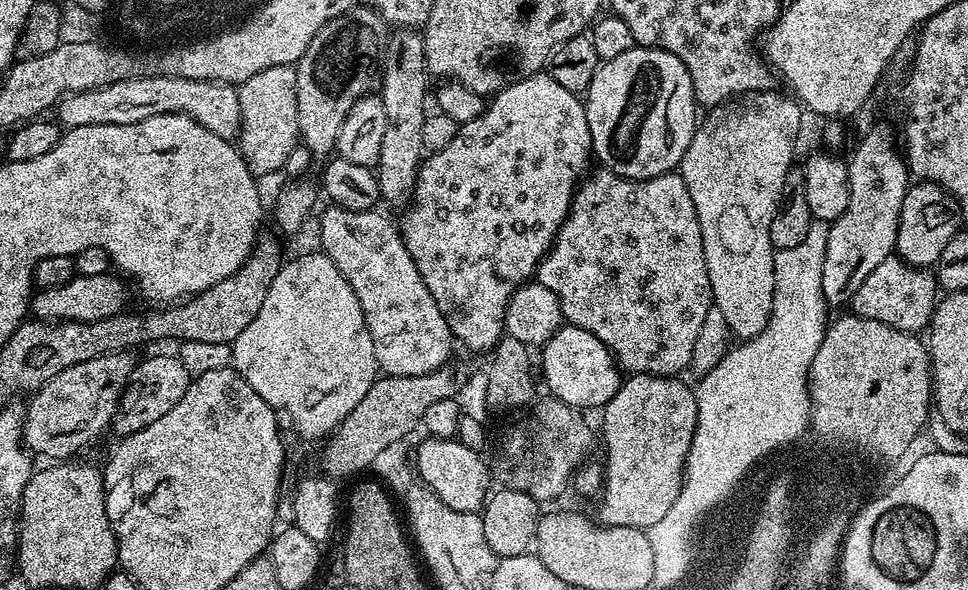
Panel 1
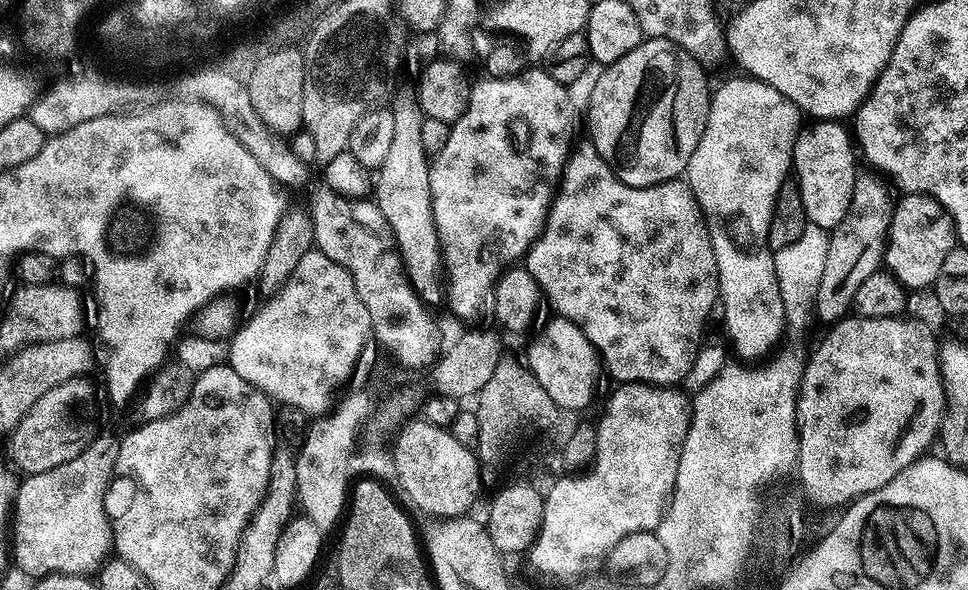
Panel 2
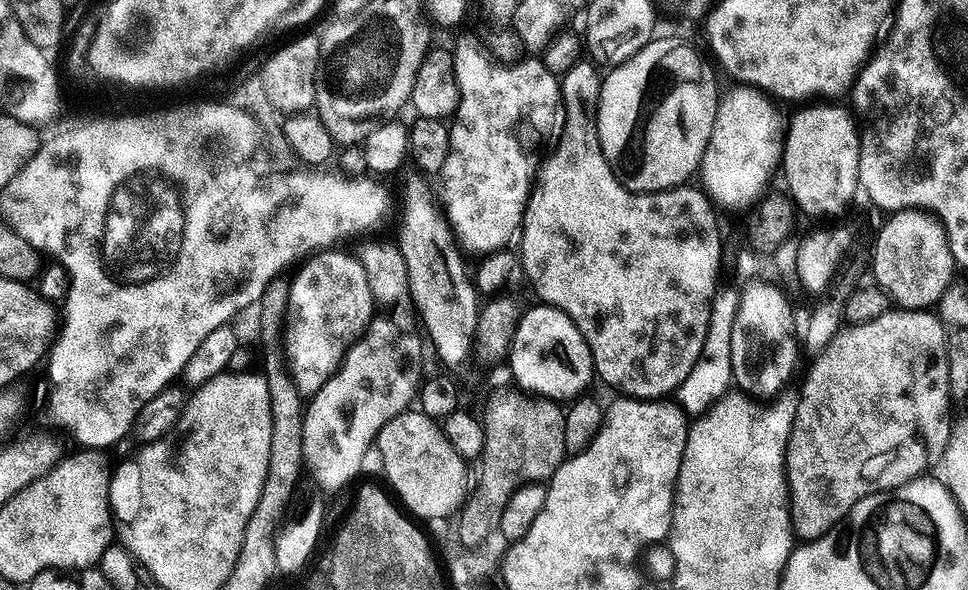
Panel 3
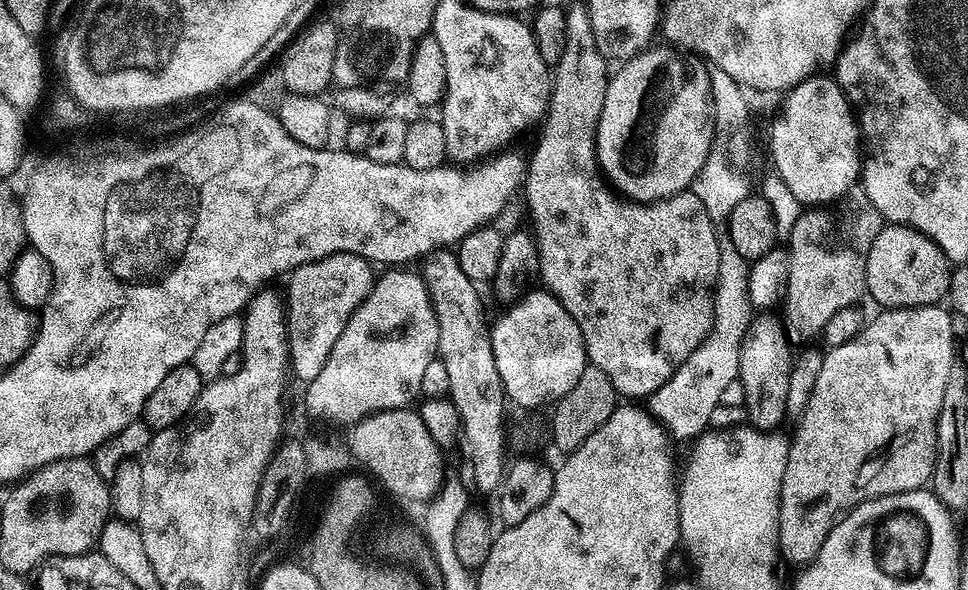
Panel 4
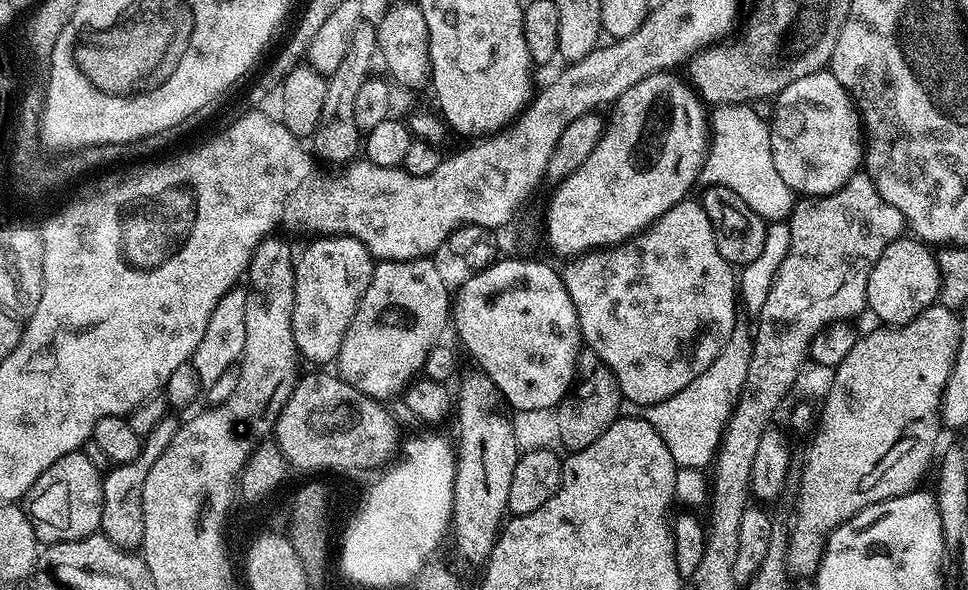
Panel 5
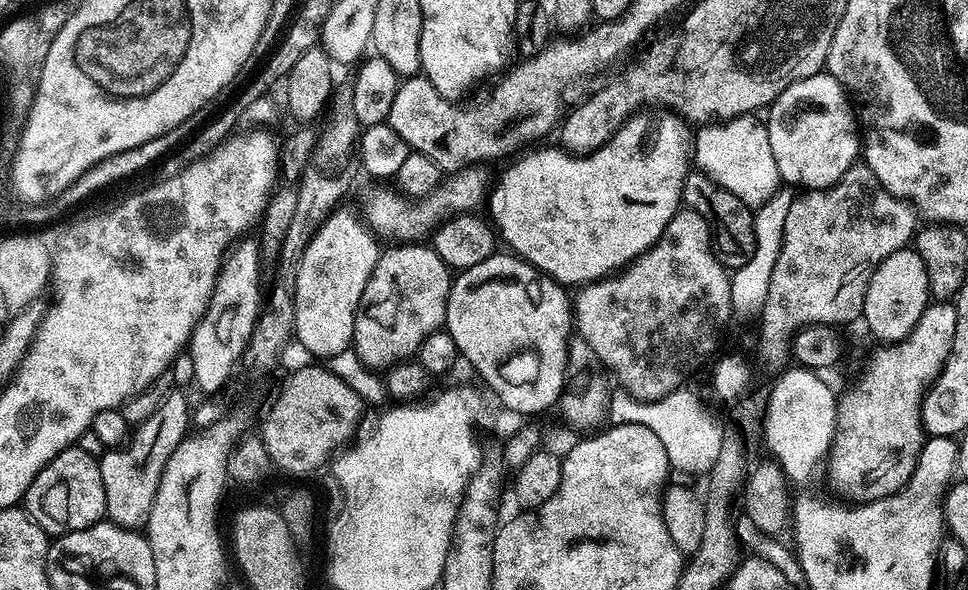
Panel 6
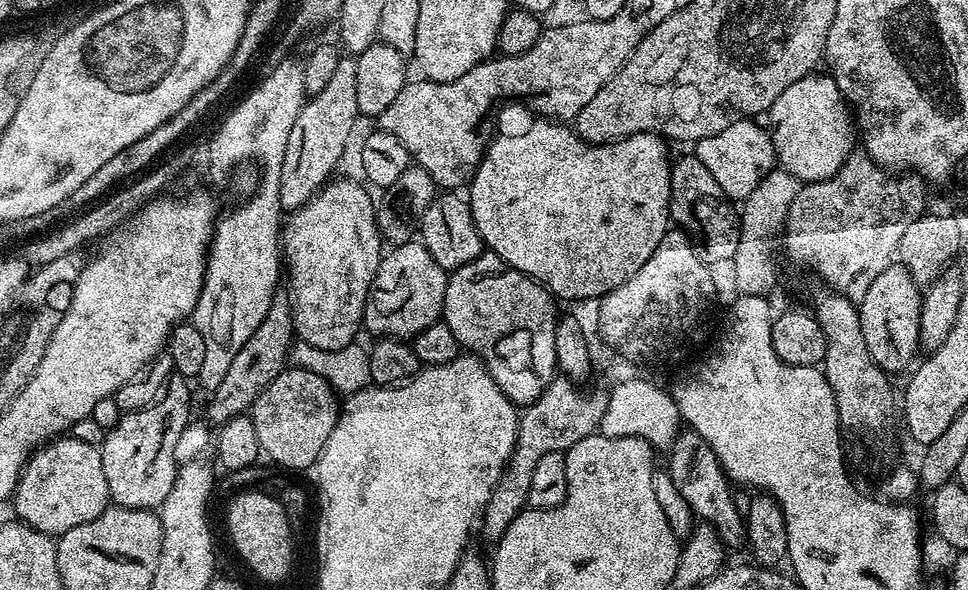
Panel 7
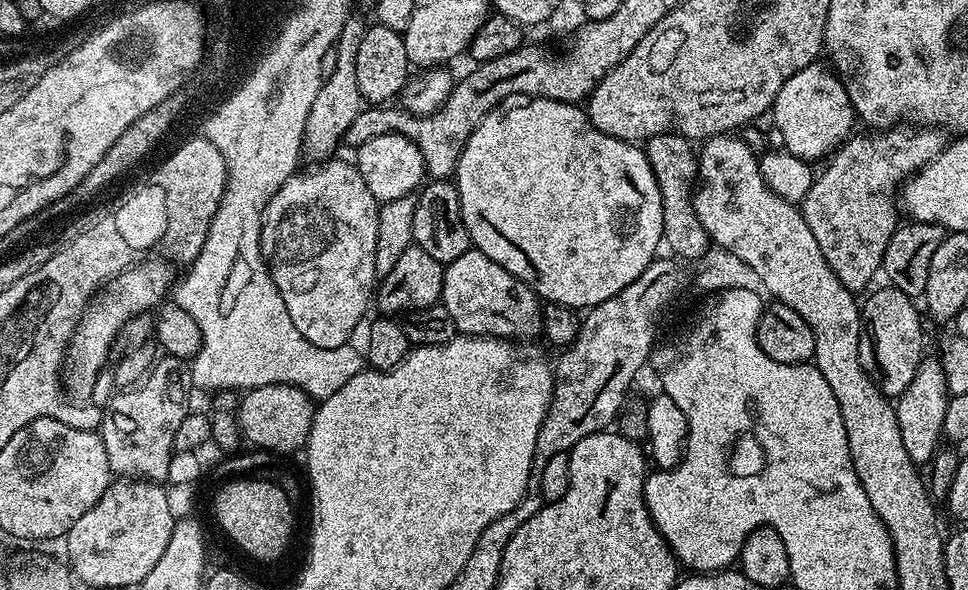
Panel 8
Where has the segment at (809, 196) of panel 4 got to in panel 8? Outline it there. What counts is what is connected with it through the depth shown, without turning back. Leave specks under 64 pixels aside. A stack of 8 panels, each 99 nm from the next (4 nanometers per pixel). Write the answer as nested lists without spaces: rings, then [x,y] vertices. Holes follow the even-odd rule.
[[[817,62],[798,70],[798,74],[791,76],[782,86],[782,90],[778,90],[778,98],[771,107],[776,119],[775,131],[780,132],[781,138],[784,139],[783,147],[790,154],[807,162],[815,162],[814,160],[820,159],[823,161],[829,154],[835,153],[836,149],[848,139],[853,131],[854,113],[850,98],[844,89],[844,83],[831,67],[825,66],[823,68],[822,64]]]

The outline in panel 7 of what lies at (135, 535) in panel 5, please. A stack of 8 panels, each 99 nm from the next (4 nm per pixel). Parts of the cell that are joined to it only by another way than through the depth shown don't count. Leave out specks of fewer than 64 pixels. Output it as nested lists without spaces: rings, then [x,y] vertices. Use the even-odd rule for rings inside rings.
[[[173,379],[156,403],[136,411],[125,411],[116,427],[105,431],[104,442],[99,449],[102,470],[106,474],[108,498],[115,507],[156,510],[166,494],[170,494],[172,481],[176,479],[178,471],[174,446],[190,421],[188,386],[187,379]]]

